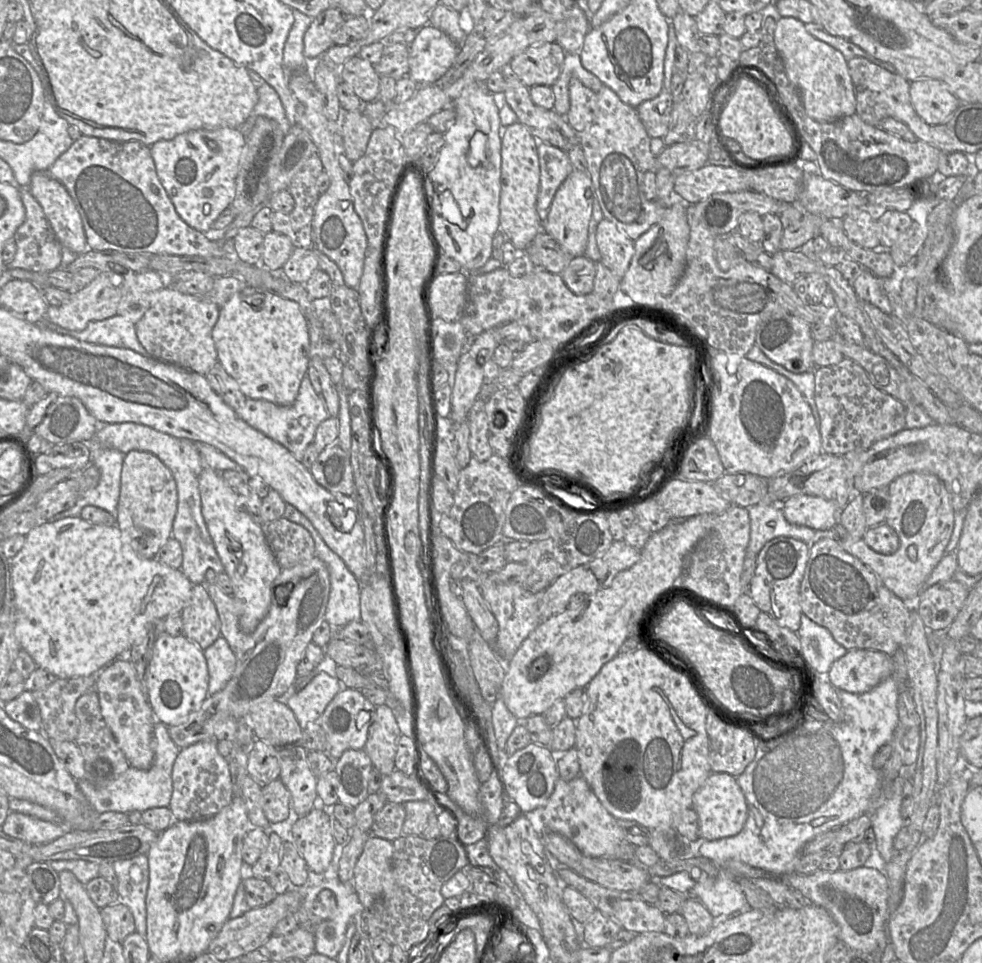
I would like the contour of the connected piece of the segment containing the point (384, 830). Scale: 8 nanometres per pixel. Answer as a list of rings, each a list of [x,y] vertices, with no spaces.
[[[389,802],[375,815],[371,835],[393,842],[402,835],[406,818],[403,804]]]

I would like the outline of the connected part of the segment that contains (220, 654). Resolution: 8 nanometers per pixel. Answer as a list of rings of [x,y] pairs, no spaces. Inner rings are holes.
[[[222,636],[203,650],[207,661],[209,683],[208,695],[222,690],[232,677],[236,667],[236,657],[227,640]]]

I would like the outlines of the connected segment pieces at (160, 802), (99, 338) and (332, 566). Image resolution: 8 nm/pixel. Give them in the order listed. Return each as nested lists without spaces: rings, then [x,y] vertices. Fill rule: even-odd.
[[[155,721],[154,736],[154,762],[147,770],[140,770],[130,766],[116,780],[106,787],[95,787],[87,780],[76,780],[81,792],[86,797],[93,811],[99,815],[108,811],[128,813],[136,810],[143,812],[154,807],[168,807],[170,804],[173,784],[172,767],[180,748],[172,741],[168,726]]]
[[[115,315],[105,320],[92,321],[82,331],[65,329],[50,322],[45,317],[38,323],[43,329],[68,335],[83,342],[126,348],[138,354],[149,356],[137,338],[135,324],[123,316]]]
[[[287,503],[283,517],[291,522],[303,526],[310,532],[315,544],[315,556],[322,560],[328,568],[331,590],[325,613],[325,620],[329,622],[334,629],[338,629],[352,621],[361,621],[361,582],[352,574],[352,572],[348,569],[344,561],[326,545],[326,543],[323,541],[320,534],[315,529],[310,520],[296,507]]]

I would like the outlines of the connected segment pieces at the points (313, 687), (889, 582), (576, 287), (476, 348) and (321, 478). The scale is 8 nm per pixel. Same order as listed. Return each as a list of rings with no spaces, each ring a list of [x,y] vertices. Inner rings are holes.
[[[321,671],[305,687],[292,695],[286,704],[304,729],[309,723],[316,722],[328,704],[343,688],[337,677]]]
[[[905,473],[894,479],[887,489],[889,510],[886,523],[899,537],[899,547],[894,553],[884,555],[872,550],[863,538],[852,537],[840,523],[830,530],[829,537],[837,540],[845,551],[868,566],[895,596],[910,604],[919,596],[927,578],[946,554],[954,529],[955,511],[946,486],[931,473]]]
[[[580,255],[573,257],[559,275],[574,294],[586,295],[593,292],[595,274],[595,262],[585,255]]]
[[[494,329],[476,337],[468,336],[453,379],[449,416],[452,423],[466,421],[484,383],[484,365],[493,358],[498,345]]]
[[[338,442],[322,450],[309,470],[315,480],[332,494],[356,496],[350,454],[342,450]]]

